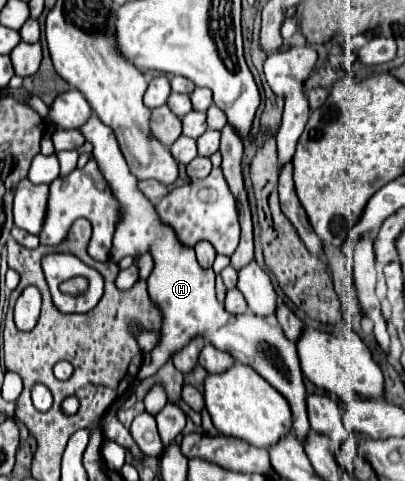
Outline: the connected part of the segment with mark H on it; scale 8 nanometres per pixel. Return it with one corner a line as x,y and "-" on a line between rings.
93,115
79,131
85,135
89,143
93,143
93,157
97,159
99,169
107,179
107,183
111,185
111,193
115,193
115,199
119,203
119,223
113,237
111,259
119,261
127,255
137,257
145,253
153,257
153,271
147,279
147,289
155,307
163,311
163,327
161,327
161,339
157,347
151,351
153,361
151,365
143,365
139,369
139,379
155,375
159,367
163,367
179,349
185,347
185,343
189,343
199,335
219,351
229,353
235,361
255,369
267,383
271,383
289,401
293,413
293,431
303,441
305,435
309,433
309,421
305,409
303,373
299,367
295,343
291,343
283,335
283,329
275,323
275,319
263,319
263,315
251,315
251,313
231,315
217,299
215,271
199,267
199,261
195,259
195,249
183,247
183,243
179,243
175,231
171,231
171,227
167,227
167,223
163,223
155,215
155,205
139,191
137,187
139,179
131,175
113,131
107,125
103,125
97,115

